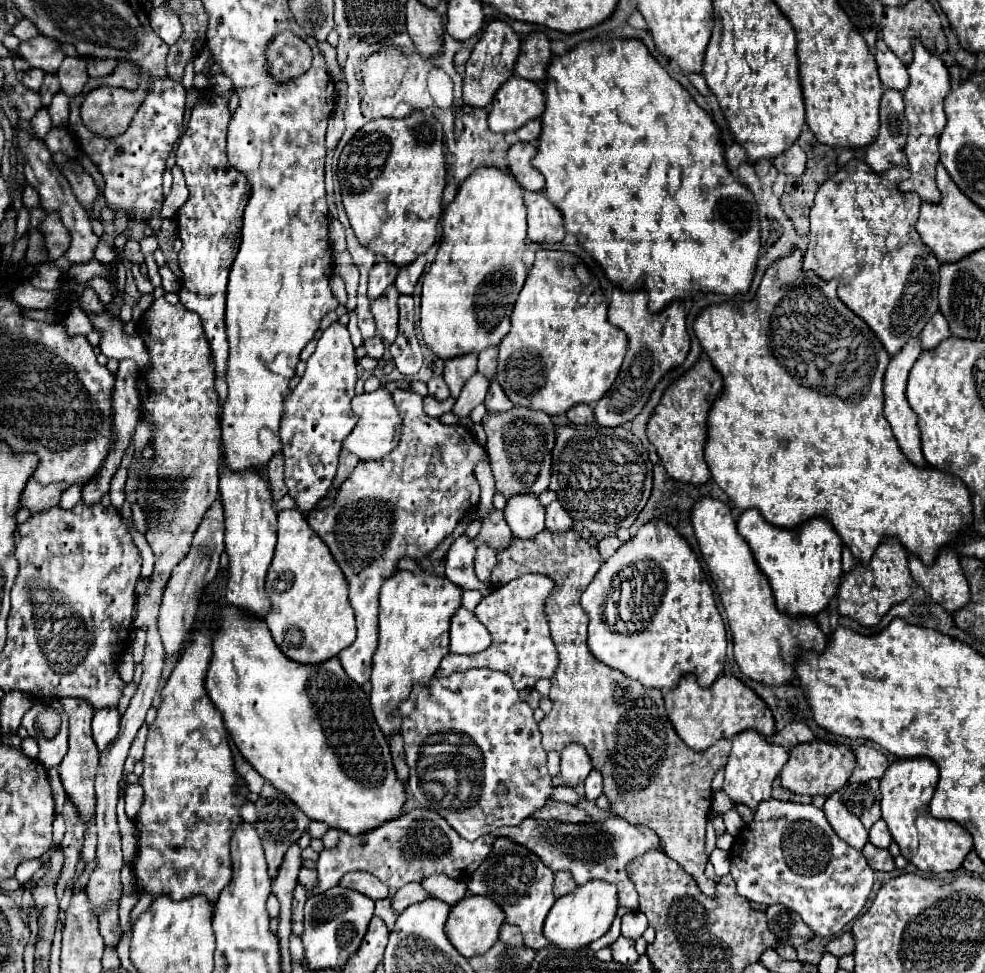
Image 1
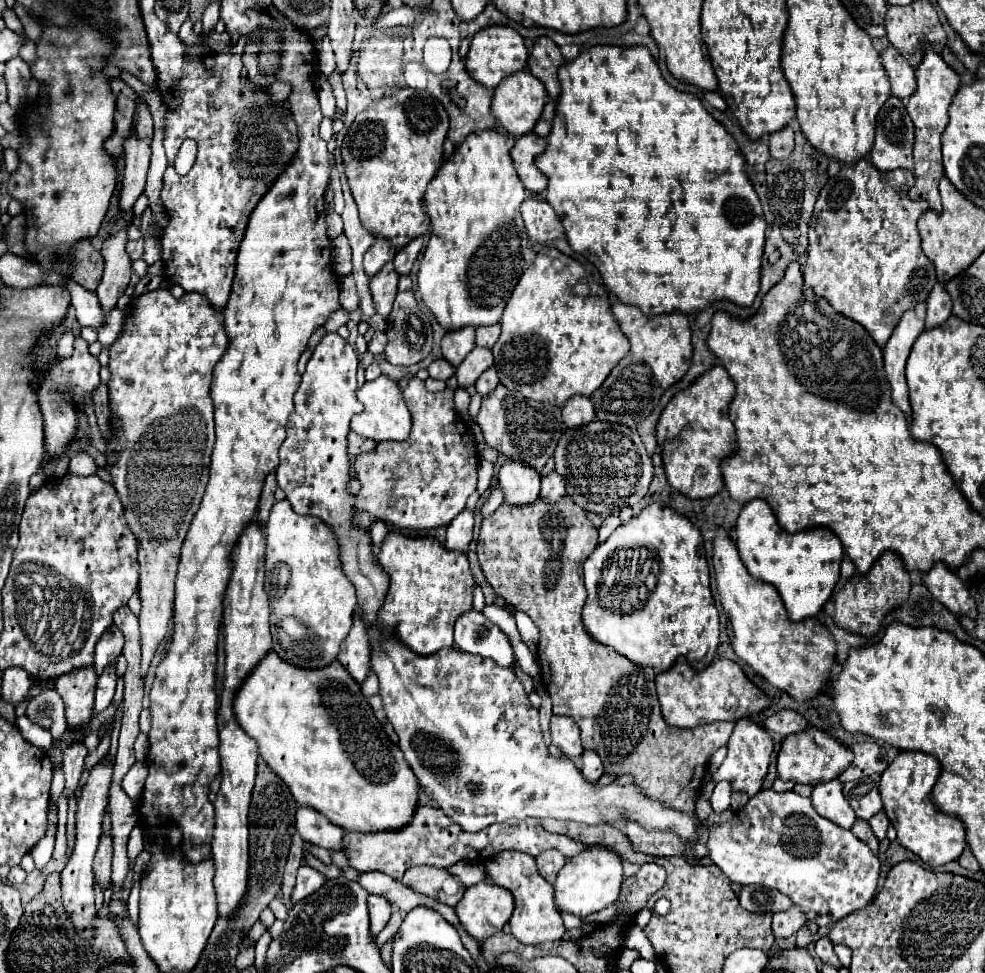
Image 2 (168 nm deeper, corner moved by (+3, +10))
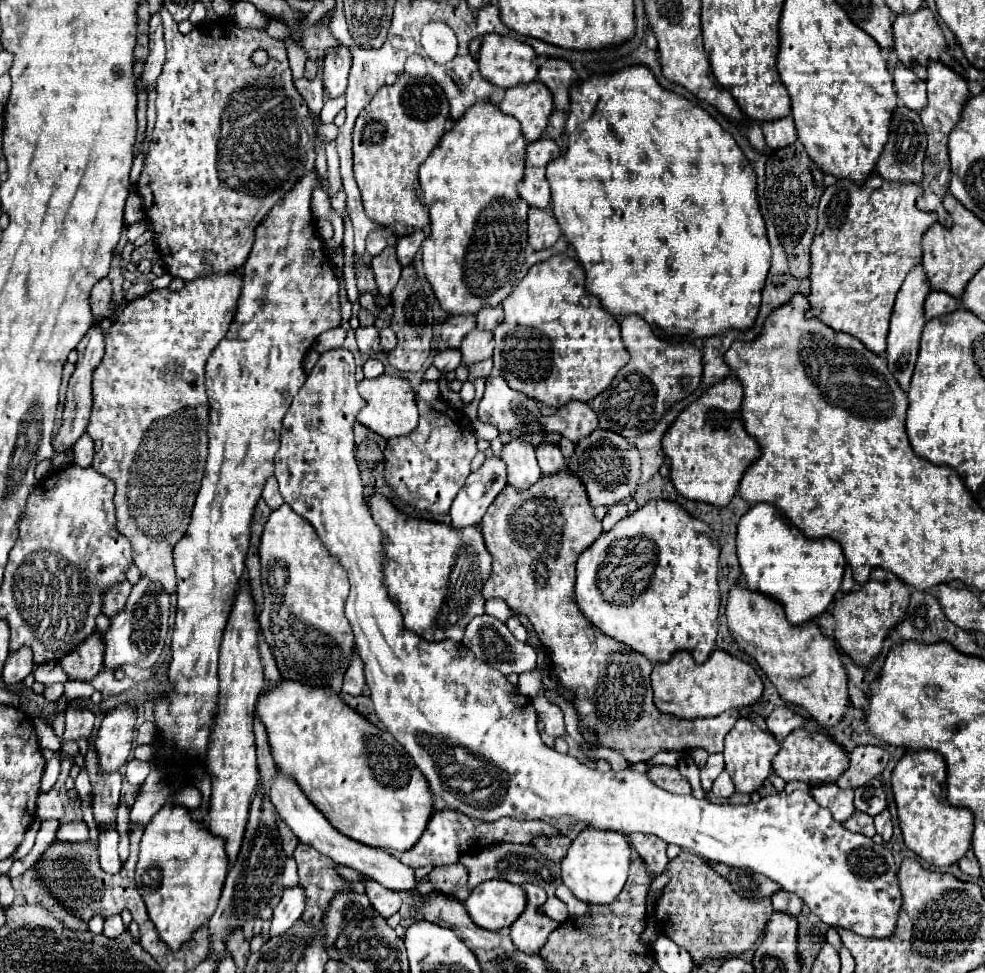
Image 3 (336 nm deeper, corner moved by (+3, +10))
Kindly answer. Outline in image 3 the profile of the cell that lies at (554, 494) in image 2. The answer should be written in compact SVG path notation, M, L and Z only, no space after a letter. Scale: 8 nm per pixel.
M542 442L536 450L536 456L538 456L542 476L552 476L554 472L560 472L566 464L566 458L558 450L558 446L550 444L550 442Z

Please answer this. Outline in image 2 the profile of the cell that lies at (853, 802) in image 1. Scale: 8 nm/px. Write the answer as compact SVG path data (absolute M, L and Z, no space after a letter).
M880 774L862 778L858 782L844 784L844 796L846 796L846 800L850 800L854 812L860 820L870 820L876 812L880 812L884 808L878 784L880 784Z

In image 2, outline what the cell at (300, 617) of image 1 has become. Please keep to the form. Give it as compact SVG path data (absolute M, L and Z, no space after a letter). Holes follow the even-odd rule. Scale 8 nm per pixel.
M280 500L272 506L266 526L264 590L272 610L272 650L288 664L308 670L332 664L342 640L352 628L356 600L354 586L346 580L346 574L338 564L338 548L330 528L312 516L298 516L288 500ZM288 616L296 618L302 624L302 630L284 630L282 626L276 626Z

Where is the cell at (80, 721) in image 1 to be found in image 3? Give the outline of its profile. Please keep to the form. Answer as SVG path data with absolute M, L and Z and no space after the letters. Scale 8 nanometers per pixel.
M94 632L86 640L86 644L64 656L60 660L60 666L70 680L90 682L102 670L102 660L104 660L104 644L100 636Z

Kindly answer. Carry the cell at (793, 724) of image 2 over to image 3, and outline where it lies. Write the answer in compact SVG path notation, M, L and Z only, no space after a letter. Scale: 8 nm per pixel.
M776 708L768 718L766 718L766 724L768 724L768 730L774 732L776 738L786 738L790 732L794 732L796 728L802 728L804 726L804 718L788 708Z

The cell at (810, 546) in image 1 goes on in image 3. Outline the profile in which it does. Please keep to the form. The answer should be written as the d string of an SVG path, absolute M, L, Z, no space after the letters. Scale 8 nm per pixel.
M754 504L738 522L738 560L750 590L778 600L792 624L804 624L822 614L840 590L846 558L832 538L806 538L772 504Z

